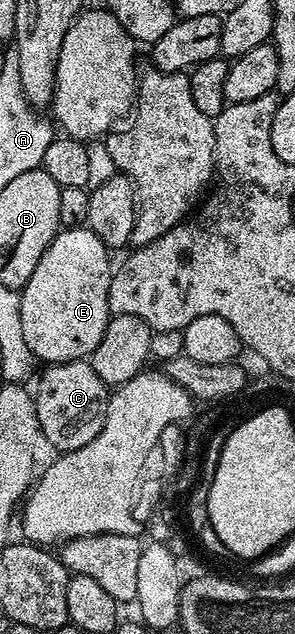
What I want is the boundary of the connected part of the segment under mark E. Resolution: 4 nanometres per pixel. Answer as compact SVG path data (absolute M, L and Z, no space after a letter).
M87 225L66 227L57 231L46 253L42 253L38 269L34 269L30 281L19 292L23 336L41 364L69 363L75 359L87 360L98 341L102 341L102 333L110 318L108 294L114 274L114 263L108 260L108 256L108 247Z

